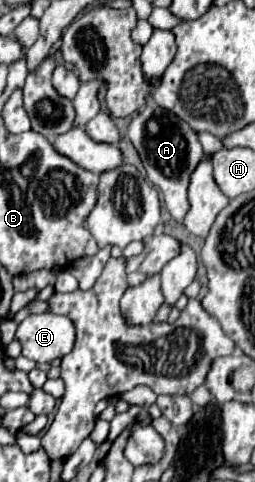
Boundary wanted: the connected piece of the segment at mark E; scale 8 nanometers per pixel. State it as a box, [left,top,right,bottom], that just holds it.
[17,312,75,364]

